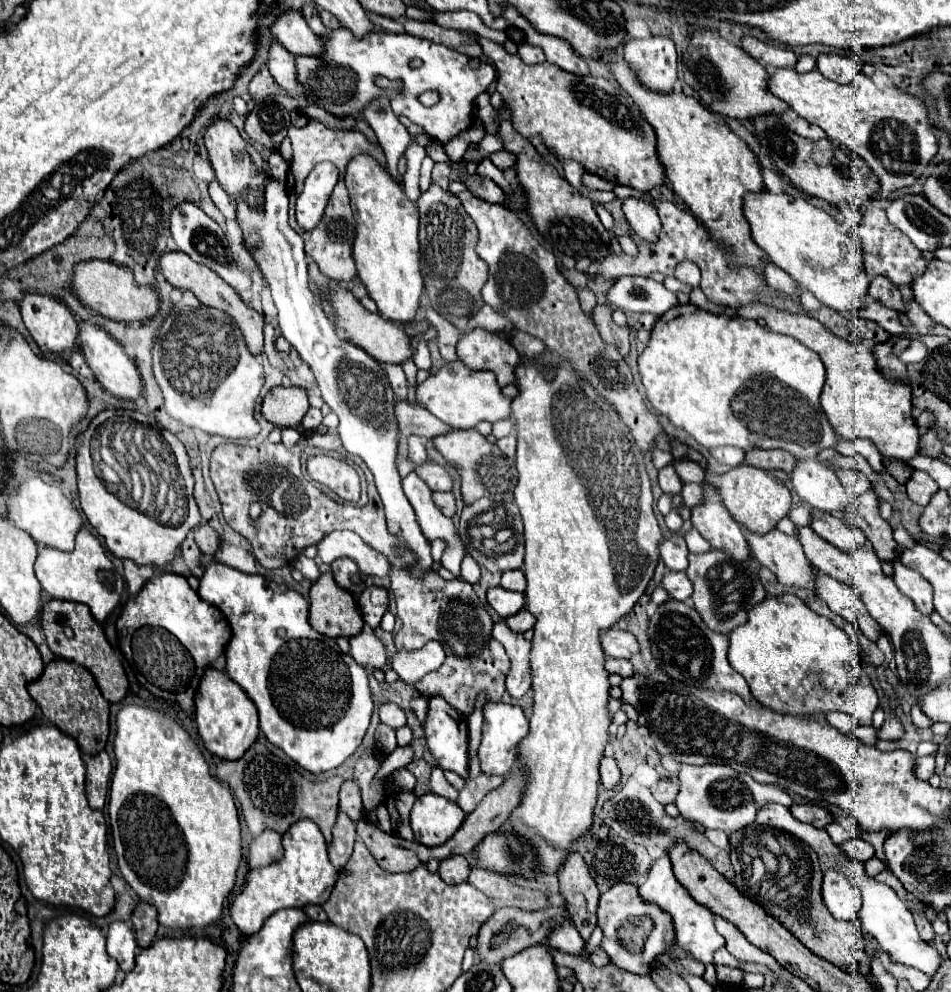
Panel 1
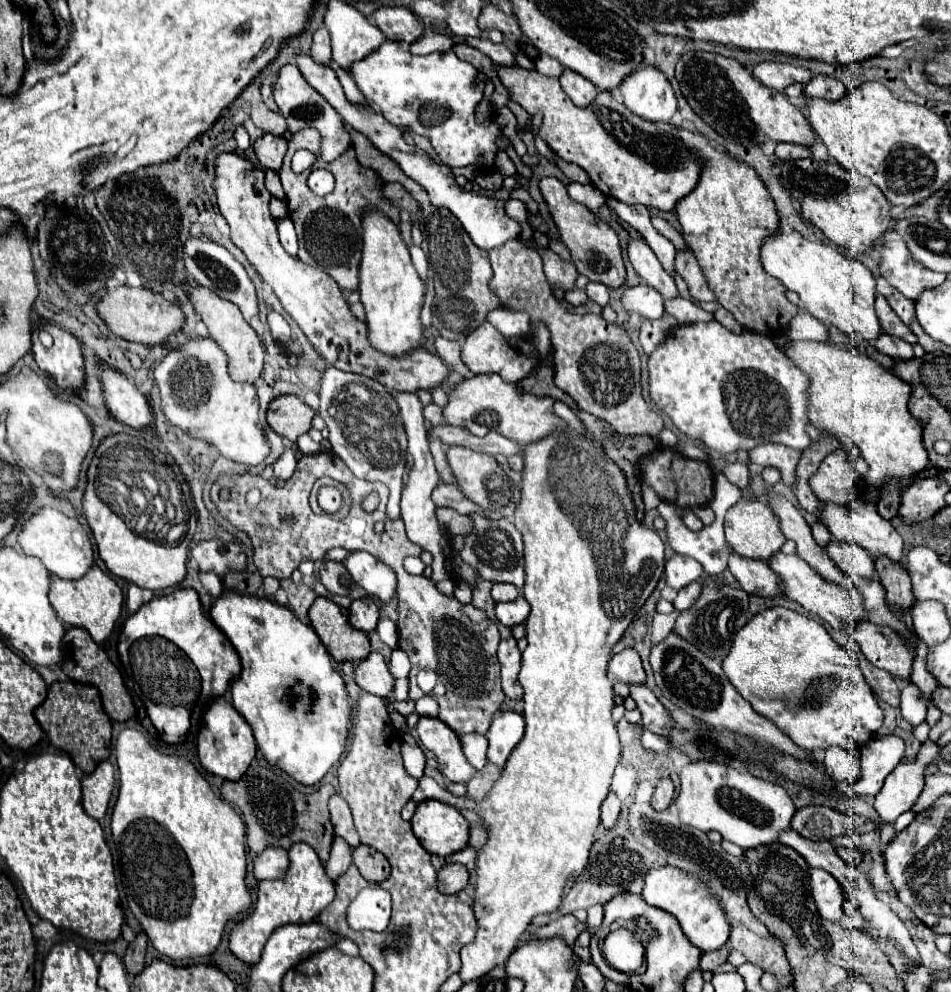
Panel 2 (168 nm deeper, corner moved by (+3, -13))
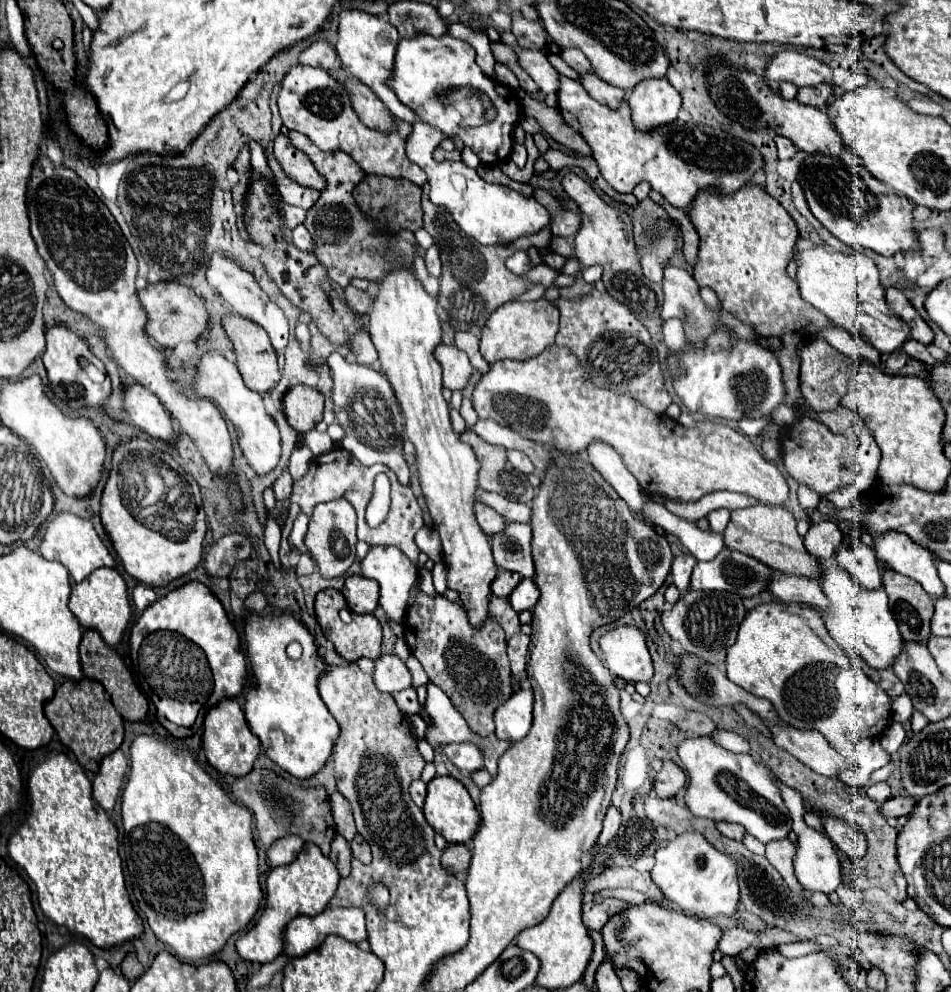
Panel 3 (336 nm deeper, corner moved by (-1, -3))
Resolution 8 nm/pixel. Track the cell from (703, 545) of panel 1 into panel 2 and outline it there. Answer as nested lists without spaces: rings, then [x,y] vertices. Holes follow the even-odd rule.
[[[661,502],[657,512],[667,522],[667,542],[677,554],[695,558],[709,576],[717,576],[727,568],[729,544],[723,534],[723,520],[715,520],[709,528],[693,532],[677,516],[673,504]]]

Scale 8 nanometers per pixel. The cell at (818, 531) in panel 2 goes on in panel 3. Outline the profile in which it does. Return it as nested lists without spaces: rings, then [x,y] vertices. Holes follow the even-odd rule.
[[[817,522],[811,524],[807,536],[805,536],[805,548],[811,552],[811,556],[819,560],[827,560],[835,556],[835,550],[841,544],[841,532],[837,524],[833,522]]]

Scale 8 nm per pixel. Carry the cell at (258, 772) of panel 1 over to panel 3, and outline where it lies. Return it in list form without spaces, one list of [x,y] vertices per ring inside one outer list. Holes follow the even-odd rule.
[[[253,768],[253,772],[249,772],[247,776],[237,778],[233,782],[231,792],[239,804],[243,804],[245,808],[249,808],[253,812],[259,840],[265,846],[271,846],[277,838],[297,834],[305,842],[317,844],[325,856],[329,854],[329,844],[335,836],[335,824],[333,824],[333,816],[331,816],[329,794],[325,788],[295,786],[269,768]],[[293,806],[297,806],[295,812],[291,812]]]

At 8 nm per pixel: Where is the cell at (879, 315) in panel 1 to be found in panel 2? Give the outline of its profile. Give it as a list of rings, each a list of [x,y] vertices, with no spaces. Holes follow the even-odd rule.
[[[881,334],[875,342],[875,348],[895,360],[911,360],[913,358],[913,346],[903,342],[901,338],[897,336],[891,336],[891,334]]]

